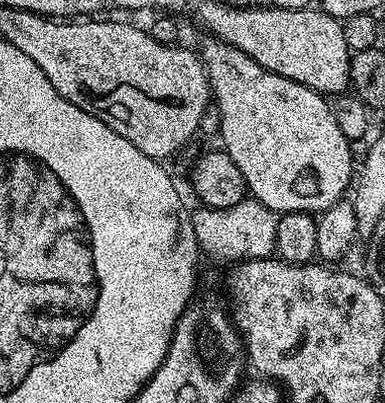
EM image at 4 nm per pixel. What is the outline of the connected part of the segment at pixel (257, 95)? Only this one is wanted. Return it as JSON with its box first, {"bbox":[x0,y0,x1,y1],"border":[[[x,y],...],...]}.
{"bbox":[198,36,354,216],"border":[[[208,36],[203,40],[205,42],[198,46],[198,53],[208,77],[208,89],[214,105],[220,109],[218,138],[224,141],[221,142],[222,149],[228,153],[230,160],[234,160],[242,176],[246,176],[249,195],[277,215],[302,212],[313,216],[345,197],[354,181],[353,147],[348,138],[342,136],[342,128],[338,128],[338,120],[334,120],[329,99],[317,90],[306,88],[306,84],[298,84],[262,68],[262,64],[250,60],[246,52],[220,38]]]}

